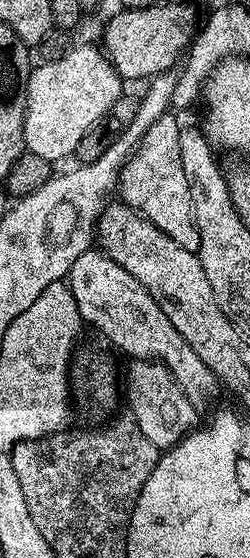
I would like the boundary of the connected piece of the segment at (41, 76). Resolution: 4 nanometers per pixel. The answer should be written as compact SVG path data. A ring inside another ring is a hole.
M74 45L59 60L42 61L41 66L34 65L29 72L29 82L25 85L25 123L23 136L25 150L35 156L43 156L50 164L57 164L60 158L76 155L79 140L100 123L109 113L109 109L119 100L123 93L123 79L113 63L105 57L100 49L93 46Z

